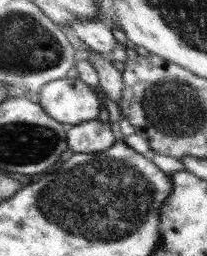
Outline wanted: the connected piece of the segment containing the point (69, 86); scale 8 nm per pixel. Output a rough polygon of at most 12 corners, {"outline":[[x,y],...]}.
{"outline":[[79,77],[48,82],[41,108],[66,127],[96,119],[101,102]]}

